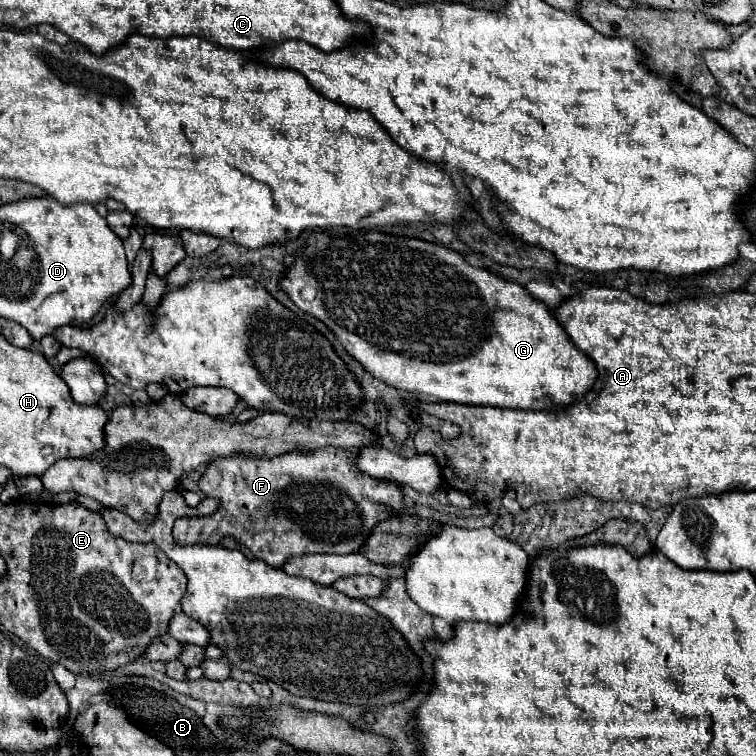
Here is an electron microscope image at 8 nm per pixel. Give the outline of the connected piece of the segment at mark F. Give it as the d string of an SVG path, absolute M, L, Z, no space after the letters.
M319 448L313 452L293 450L275 458L253 458L253 456L229 456L217 458L205 466L199 478L199 488L205 496L217 498L221 502L219 510L211 516L179 518L173 526L175 542L181 546L207 544L217 546L223 536L235 538L239 544L247 546L257 560L267 562L273 568L283 568L283 564L293 556L305 554L351 554L359 552L365 538L371 534L373 526L391 518L391 512L403 508L403 490L399 484L369 478L353 466L359 450L343 448Z

